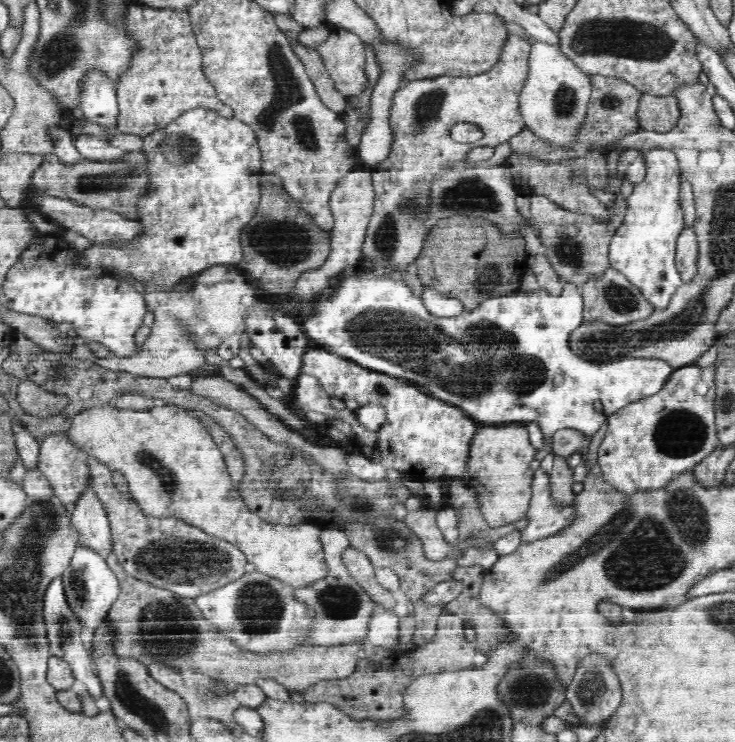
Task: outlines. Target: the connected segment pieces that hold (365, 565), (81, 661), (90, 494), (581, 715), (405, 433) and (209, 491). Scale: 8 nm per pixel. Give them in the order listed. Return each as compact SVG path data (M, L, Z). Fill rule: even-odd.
M352 546L347 547L342 552L342 560L352 578L364 589L372 601L384 609L400 611L394 599L393 591L386 590L376 580L375 568L361 550L356 550Z
M60 576L54 578L54 580L48 584L42 604L44 623L46 623L47 638L49 640L49 650L51 651L51 655L65 660L73 671L76 683L83 684L91 696L96 700L99 700L104 694L103 686L96 674L91 654L95 634L89 628L82 626L80 618L77 618L77 615L73 613L73 610L70 610L66 600L65 587L63 586Z
M92 479L74 506L71 527L79 534L78 546L89 547L105 558L112 552L109 520L105 507L94 494Z
M588 656L579 663L576 676L570 684L565 687L566 702L572 705L572 710L579 720L581 726L592 726L600 724L602 726L610 719L615 717L617 709L622 703L622 692L620 692L620 682L616 674L608 668L606 660L602 656Z
M311 347L303 354L301 374L315 376L328 396L356 400L360 405L375 404L386 411L386 420L380 426L378 442L374 446L380 452L380 460L373 462L361 456L353 456L349 474L365 481L380 482L388 476L388 470L398 470L407 479L441 478L462 480L474 439L476 423L461 407L454 406L434 396L426 396L416 390L406 379L386 376L367 369L354 361L343 359L327 350Z
M100 404L100 406L88 408L88 410L82 410L80 411L80 414L76 414L66 433L69 436L70 443L74 444L74 446L81 447L89 457L94 457L96 460L104 462L112 472L120 472L122 476L125 476L126 482L129 484L129 493L131 494L131 497L134 498L134 502L137 502L137 505L141 507L141 511L144 514L149 515L150 518L162 518L162 516L170 518L170 516L173 515L174 518L180 518L182 522L189 523L190 526L196 526L200 530L206 531L206 534L210 534L210 536L216 536L222 540L232 542L245 554L247 562L255 564L256 571L267 574L272 578L277 578L282 582L286 582L287 585L290 585L295 589L316 582L329 573L329 568L326 564L322 548L322 541L320 541L319 537L321 532L320 525L314 525L303 521L300 524L296 524L296 526L282 526L281 524L267 523L256 513L253 513L245 505L243 498L234 487L234 481L232 481L232 477L227 471L223 454L221 453L219 446L213 442L213 437L209 434L206 425L202 423L200 415L192 415L188 413L186 409L181 409L174 405L159 404L146 410L128 410L127 408L114 407L112 404Z

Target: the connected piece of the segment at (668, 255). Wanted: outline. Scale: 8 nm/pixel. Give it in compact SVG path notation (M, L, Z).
M649 148L640 156L646 165L645 180L626 199L627 216L609 244L609 261L612 268L625 274L646 300L654 304L654 311L658 311L670 305L672 296L683 283L675 259L677 239L685 228L679 197L682 170L673 151Z

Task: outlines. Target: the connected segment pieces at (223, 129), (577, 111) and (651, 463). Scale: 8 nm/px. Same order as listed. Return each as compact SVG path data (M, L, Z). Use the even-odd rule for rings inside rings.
M198 106L194 110L186 110L184 114L180 114L174 122L170 122L168 126L164 126L162 130L156 130L152 134L143 137L142 152L148 159L148 167L150 174L149 192L141 197L139 204L136 205L136 211L140 213L141 218L137 219L140 225L140 234L138 239L132 239L130 242L114 242L108 246L96 246L86 250L78 251L78 258L74 260L76 265L88 265L92 269L110 269L117 268L125 270L128 274L133 274L134 278L141 278L142 282L149 282L151 286L161 286L162 291L166 291L166 286L176 286L181 278L190 276L193 273L201 273L203 270L214 265L233 265L236 266L243 257L241 249L241 234L246 225L253 221L254 213L257 206L261 202L261 150L257 141L255 132L237 118L224 118L218 114L216 110L208 110L205 107Z
M536 41L531 45L530 70L522 92L518 96L518 110L522 113L525 127L529 127L538 138L557 146L570 146L578 136L578 128L586 118L586 110L592 94L590 75L582 72L578 65L564 56L556 45Z
M716 362L704 368L693 365L677 368L670 375L666 384L656 394L623 406L620 410L607 417L608 427L606 428L606 436L604 436L604 440L602 440L597 453L597 461L601 467L601 473L604 474L605 482L608 482L610 486L617 487L617 490L620 490L622 494L636 494L639 491L658 490L659 487L666 486L670 480L678 478L686 470L692 470L693 467L702 462L702 459L708 458L714 452L714 448L719 446L714 410L714 400L716 398L716 371L714 371L714 368L716 368Z

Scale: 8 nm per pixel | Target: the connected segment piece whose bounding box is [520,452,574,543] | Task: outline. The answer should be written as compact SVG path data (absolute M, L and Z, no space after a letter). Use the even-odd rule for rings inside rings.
M553 452L548 453L535 470L531 486L533 494L527 508L528 525L520 532L522 543L554 536L574 519L572 505L562 508L554 505L554 501L550 498L550 473L554 457Z

